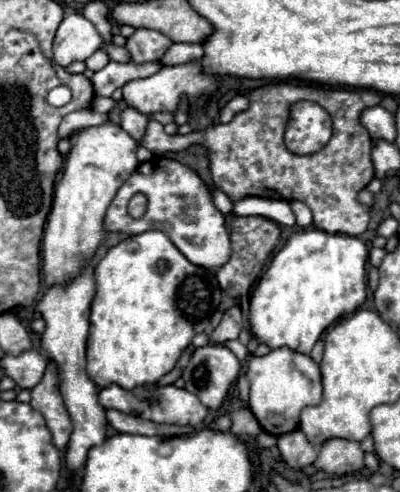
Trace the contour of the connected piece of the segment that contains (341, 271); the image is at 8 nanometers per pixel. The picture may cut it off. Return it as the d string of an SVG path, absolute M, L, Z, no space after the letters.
M316 228L294 232L286 246L272 258L252 294L252 334L270 348L288 346L290 350L310 354L330 324L364 304L366 262L368 248L356 236L328 234Z

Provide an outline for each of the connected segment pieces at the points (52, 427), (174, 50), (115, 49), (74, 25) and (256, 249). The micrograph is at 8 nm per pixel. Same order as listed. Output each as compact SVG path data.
M54 362L48 364L44 378L32 388L30 404L44 416L46 426L52 434L52 444L64 452L72 434L72 422L58 392L58 368Z
M172 44L172 48L162 58L162 64L176 66L176 64L200 60L200 56L204 56L204 48L200 44Z
M104 44L104 50L108 52L108 56L114 60L114 62L128 62L130 56L128 56L128 50L126 48L120 48L120 46L106 46Z
M68 14L54 38L54 62L60 66L70 66L72 62L90 58L98 48L102 48L102 36L90 20L82 14Z
M234 216L230 240L232 240L232 256L220 268L220 272L216 272L216 278L222 286L222 290L230 298L246 298L252 284L260 276L266 258L270 256L270 252L274 250L274 246L280 240L280 228L276 222L272 222L270 218L264 218L264 216L246 216L246 218Z

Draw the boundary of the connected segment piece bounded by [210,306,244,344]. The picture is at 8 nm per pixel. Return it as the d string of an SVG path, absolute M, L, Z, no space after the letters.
M232 306L224 312L220 324L216 326L216 330L210 334L210 338L214 342L228 342L228 340L234 340L238 338L240 330L244 326L244 320L242 320L242 314L240 314L240 308L238 306Z

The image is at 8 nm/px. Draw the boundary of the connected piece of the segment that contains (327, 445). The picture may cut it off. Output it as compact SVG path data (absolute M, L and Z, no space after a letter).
M332 438L320 446L314 466L334 476L354 474L364 468L364 450L360 448L360 442Z

